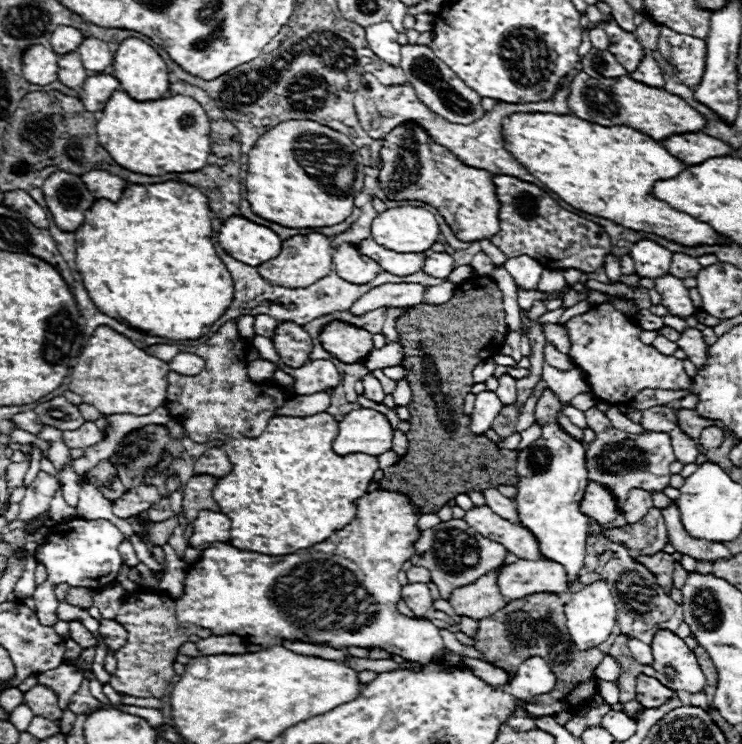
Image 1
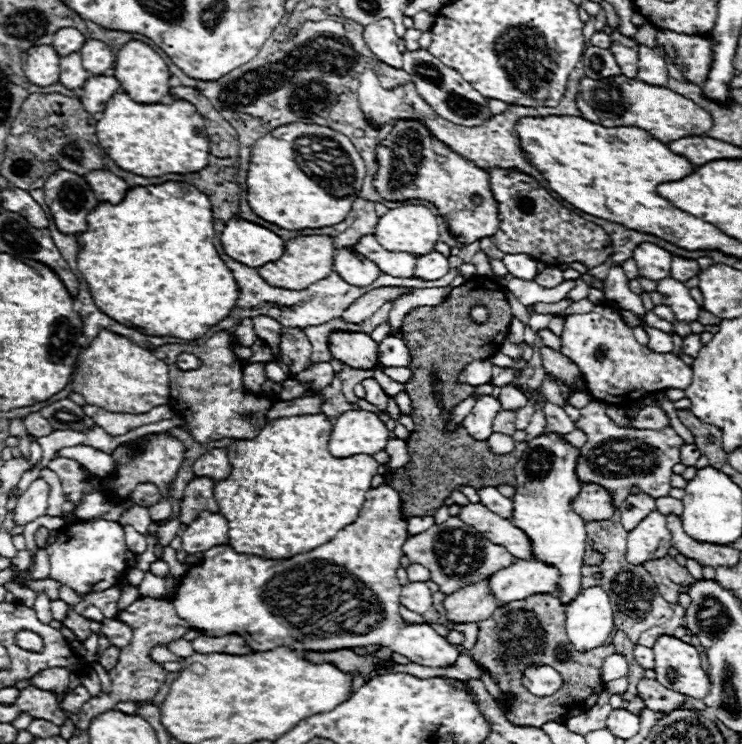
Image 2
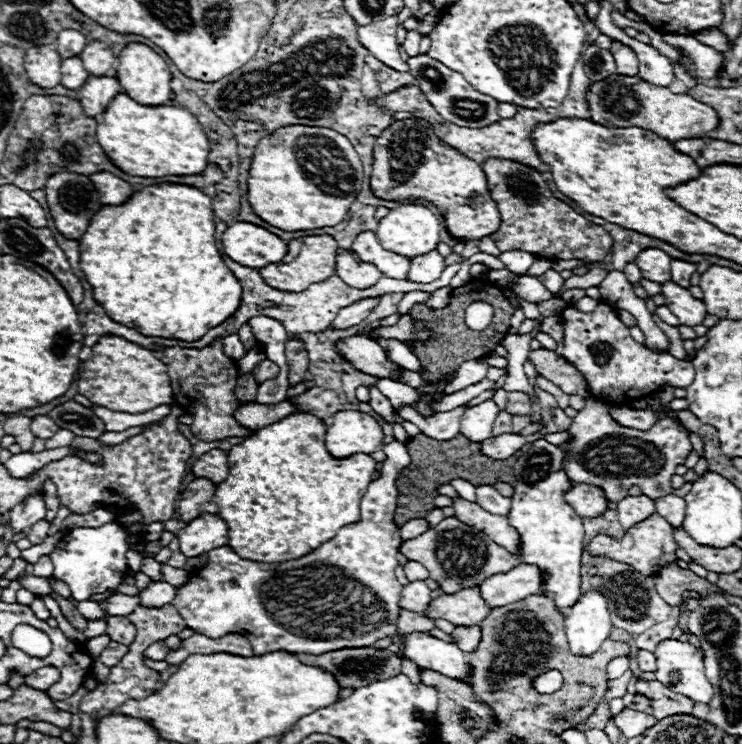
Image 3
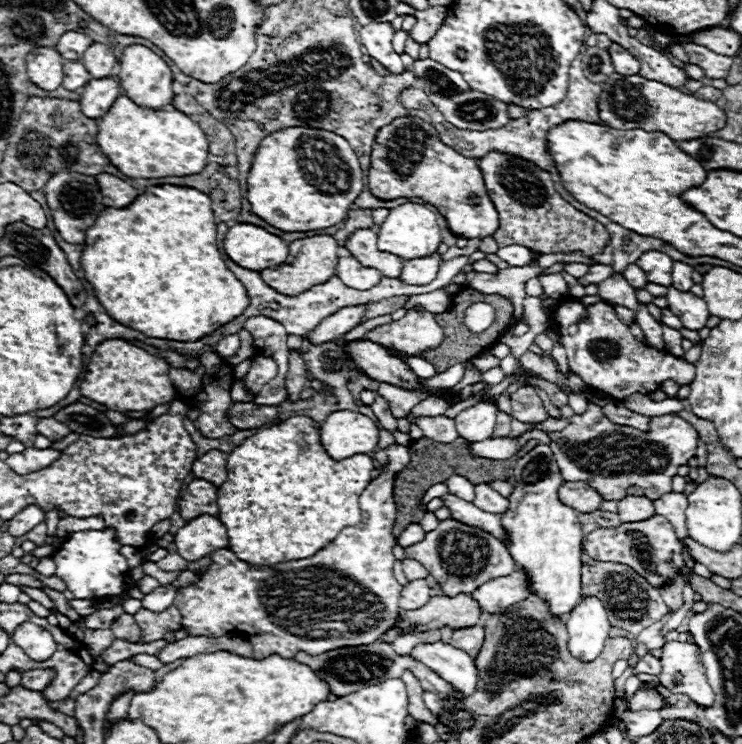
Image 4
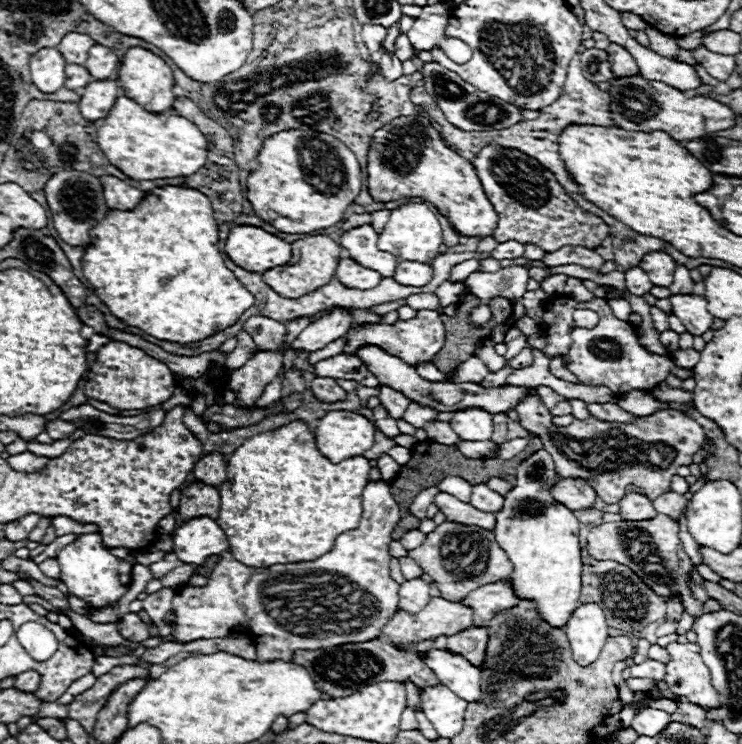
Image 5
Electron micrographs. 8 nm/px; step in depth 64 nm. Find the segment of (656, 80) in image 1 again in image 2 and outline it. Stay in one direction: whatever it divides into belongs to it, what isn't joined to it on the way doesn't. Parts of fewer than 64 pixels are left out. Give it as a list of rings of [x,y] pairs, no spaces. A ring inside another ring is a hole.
[[[638,44],[638,80],[648,82],[652,86],[668,84],[668,66],[662,56],[658,56],[652,48]]]

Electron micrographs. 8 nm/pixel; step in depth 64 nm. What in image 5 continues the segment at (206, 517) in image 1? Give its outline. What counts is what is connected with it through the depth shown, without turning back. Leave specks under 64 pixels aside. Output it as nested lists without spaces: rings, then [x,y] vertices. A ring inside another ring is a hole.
[[[200,516],[180,524],[174,534],[174,552],[184,564],[204,564],[210,556],[222,554],[230,548],[224,530],[216,520]]]

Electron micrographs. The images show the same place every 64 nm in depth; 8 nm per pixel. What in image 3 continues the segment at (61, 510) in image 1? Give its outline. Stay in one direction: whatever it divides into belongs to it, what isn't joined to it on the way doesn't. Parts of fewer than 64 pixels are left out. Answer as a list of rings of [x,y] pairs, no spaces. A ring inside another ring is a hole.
[[[50,480],[46,482],[46,506],[48,506],[46,520],[52,524],[52,522],[54,522],[54,518],[56,518],[58,508],[60,508],[60,504],[58,504],[58,498],[56,498],[56,488],[54,488],[54,484],[52,484]]]

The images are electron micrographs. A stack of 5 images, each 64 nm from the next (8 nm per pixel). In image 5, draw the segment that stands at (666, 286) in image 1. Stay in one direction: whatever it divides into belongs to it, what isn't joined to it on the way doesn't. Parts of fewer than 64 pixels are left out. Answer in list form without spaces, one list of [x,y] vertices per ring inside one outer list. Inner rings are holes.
[[[674,294],[670,296],[672,312],[680,318],[680,322],[686,326],[686,330],[694,336],[702,336],[706,330],[710,330],[714,318],[708,312],[708,302],[704,296],[694,294]]]

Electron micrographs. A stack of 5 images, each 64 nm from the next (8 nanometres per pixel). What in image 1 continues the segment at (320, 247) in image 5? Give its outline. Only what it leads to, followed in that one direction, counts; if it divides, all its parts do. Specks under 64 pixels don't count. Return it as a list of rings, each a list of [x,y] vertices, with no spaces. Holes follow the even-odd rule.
[[[306,234],[306,236],[292,236],[282,242],[282,252],[278,258],[272,258],[264,264],[258,266],[260,276],[274,284],[274,286],[284,286],[284,288],[306,288],[326,274],[332,272],[332,244],[330,238],[324,234]]]

